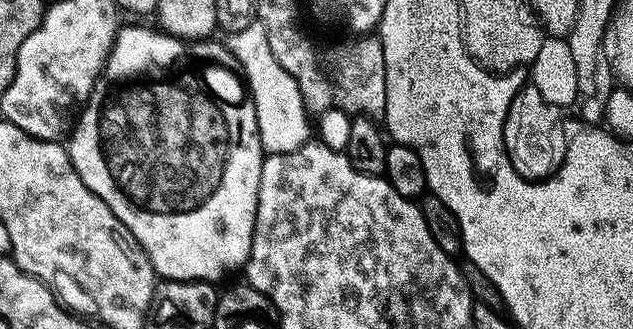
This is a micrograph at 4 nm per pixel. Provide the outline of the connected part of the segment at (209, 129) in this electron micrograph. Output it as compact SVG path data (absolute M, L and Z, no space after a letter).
M126 25L119 29L114 38L114 46L106 57L102 75L96 80L88 100L80 111L80 117L72 127L72 133L68 138L70 159L80 180L84 180L88 189L96 192L96 196L100 196L100 200L104 200L104 204L108 204L108 208L112 208L115 216L129 228L132 236L136 236L159 279L181 282L219 280L218 278L225 276L226 270L241 271L250 255L250 235L252 223L256 220L260 172L264 157L254 100L250 97L243 75L235 69L238 63L236 56L229 54L225 45L209 46L211 43L206 40L187 40L171 34L164 36L161 29L153 29L131 30Z

